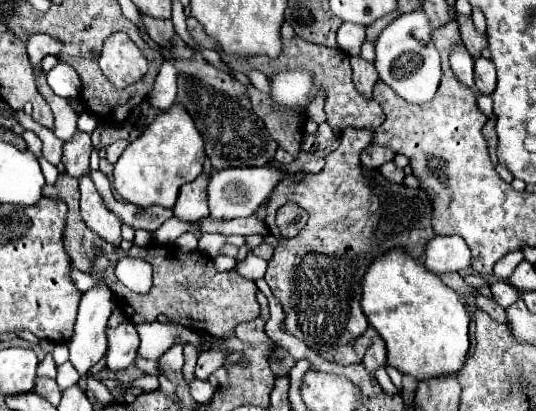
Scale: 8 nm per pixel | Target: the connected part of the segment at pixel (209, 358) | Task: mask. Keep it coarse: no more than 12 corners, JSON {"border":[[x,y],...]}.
{"border":[[229,350],[201,352],[196,377],[207,380],[224,365]]}

